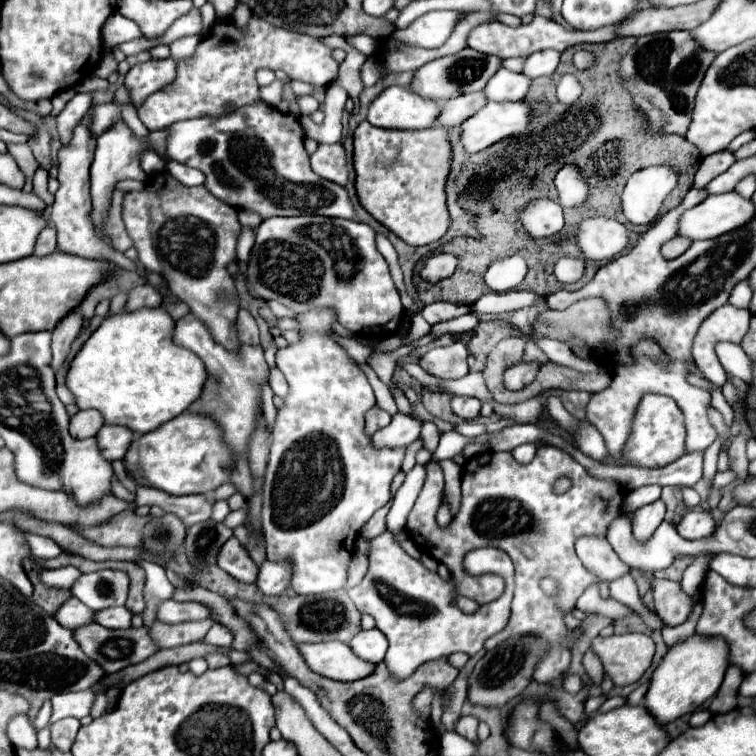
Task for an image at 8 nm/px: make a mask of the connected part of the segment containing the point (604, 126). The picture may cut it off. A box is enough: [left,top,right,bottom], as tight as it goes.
[414,36,701,304]

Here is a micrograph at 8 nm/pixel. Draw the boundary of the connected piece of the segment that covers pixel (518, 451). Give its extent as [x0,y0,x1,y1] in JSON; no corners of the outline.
[511,444,535,464]

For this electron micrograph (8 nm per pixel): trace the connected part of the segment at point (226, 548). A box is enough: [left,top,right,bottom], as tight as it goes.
[217,536,257,582]

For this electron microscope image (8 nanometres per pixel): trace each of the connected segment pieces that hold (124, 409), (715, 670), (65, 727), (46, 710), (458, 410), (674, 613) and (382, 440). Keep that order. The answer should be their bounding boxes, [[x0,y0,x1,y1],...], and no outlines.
[[67,306,207,434],[643,632,729,724],[51,718,81,752],[33,702,51,730],[451,396,481,420],[643,572,693,626],[371,414,421,448]]

